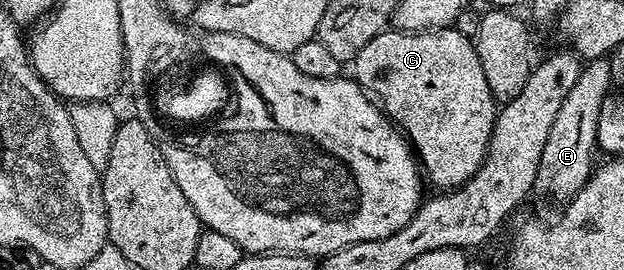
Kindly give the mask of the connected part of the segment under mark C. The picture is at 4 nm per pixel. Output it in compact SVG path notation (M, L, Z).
M444 29L443 31L435 31L434 33L398 33L396 31L386 31L375 35L375 39L371 39L371 43L367 43L367 47L363 47L363 51L359 51L359 55L354 57L351 62L353 68L352 76L358 85L365 90L366 93L372 95L379 102L385 111L385 116L405 134L418 162L423 170L423 177L426 182L429 181L434 185L434 190L448 191L450 189L458 189L463 183L467 183L467 179L471 179L471 175L475 175L475 171L479 171L479 167L485 161L485 156L489 153L489 140L493 134L495 127L495 119L499 112L499 103L491 95L491 87L487 87L487 79L483 75L483 66L479 64L479 55L475 51L472 40L462 35L458 29Z

